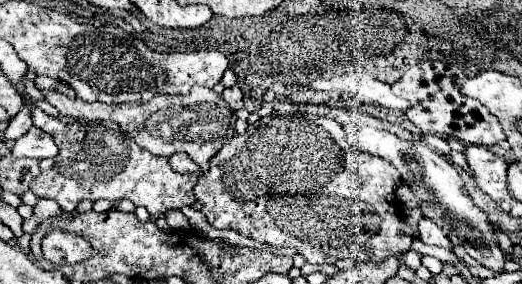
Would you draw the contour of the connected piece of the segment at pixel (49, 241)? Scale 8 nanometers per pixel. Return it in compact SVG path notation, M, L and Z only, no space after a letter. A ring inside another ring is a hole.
M52 230L44 236L42 250L44 250L44 256L56 266L76 264L90 256L90 244L82 236L60 232L60 230Z

